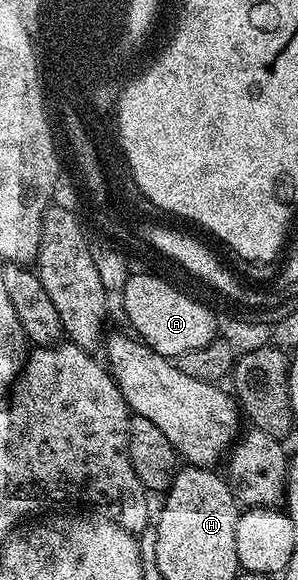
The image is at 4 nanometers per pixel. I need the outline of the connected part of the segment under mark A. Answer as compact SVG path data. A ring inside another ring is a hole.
M134 271L119 290L121 305L125 308L128 328L156 353L176 359L195 347L207 347L218 336L219 321L201 301L188 297L181 289L176 289L169 281L156 277L153 273Z

